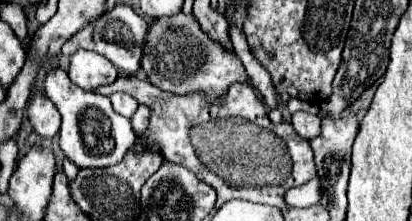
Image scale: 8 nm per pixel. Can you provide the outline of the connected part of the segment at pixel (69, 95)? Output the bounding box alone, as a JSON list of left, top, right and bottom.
[44,67,136,167]

